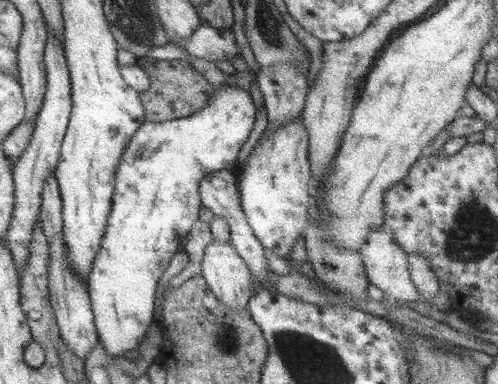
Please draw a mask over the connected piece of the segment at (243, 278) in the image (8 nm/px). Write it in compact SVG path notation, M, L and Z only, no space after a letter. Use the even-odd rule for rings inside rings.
M211 241L204 250L201 276L211 293L229 309L248 307L252 275L228 242Z

